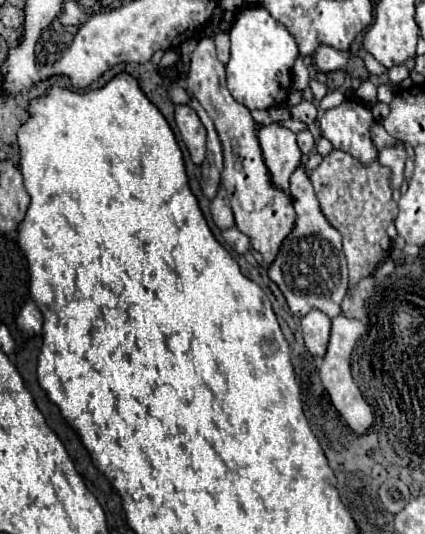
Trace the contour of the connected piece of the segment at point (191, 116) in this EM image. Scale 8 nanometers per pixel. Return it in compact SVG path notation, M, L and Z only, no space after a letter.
M179 104L179 106L175 106L175 122L177 122L183 142L191 154L191 160L195 164L201 164L205 158L207 134L205 134L205 126L201 124L197 112L187 104Z

